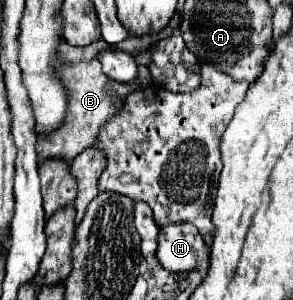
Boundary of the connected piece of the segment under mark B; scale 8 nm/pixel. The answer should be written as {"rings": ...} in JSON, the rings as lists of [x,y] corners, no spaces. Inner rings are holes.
{"rings":[[[94,59],[90,63],[68,63],[62,69],[58,69],[58,79],[68,91],[68,109],[66,109],[66,119],[62,121],[62,127],[58,131],[52,131],[50,135],[38,135],[36,151],[38,159],[62,159],[62,161],[72,161],[76,155],[80,155],[84,149],[88,149],[94,139],[98,137],[100,127],[118,115],[122,109],[122,103],[130,91],[144,89],[152,84],[152,78],[148,66],[139,66],[140,78],[136,84],[116,83],[102,75],[102,65]]]}

